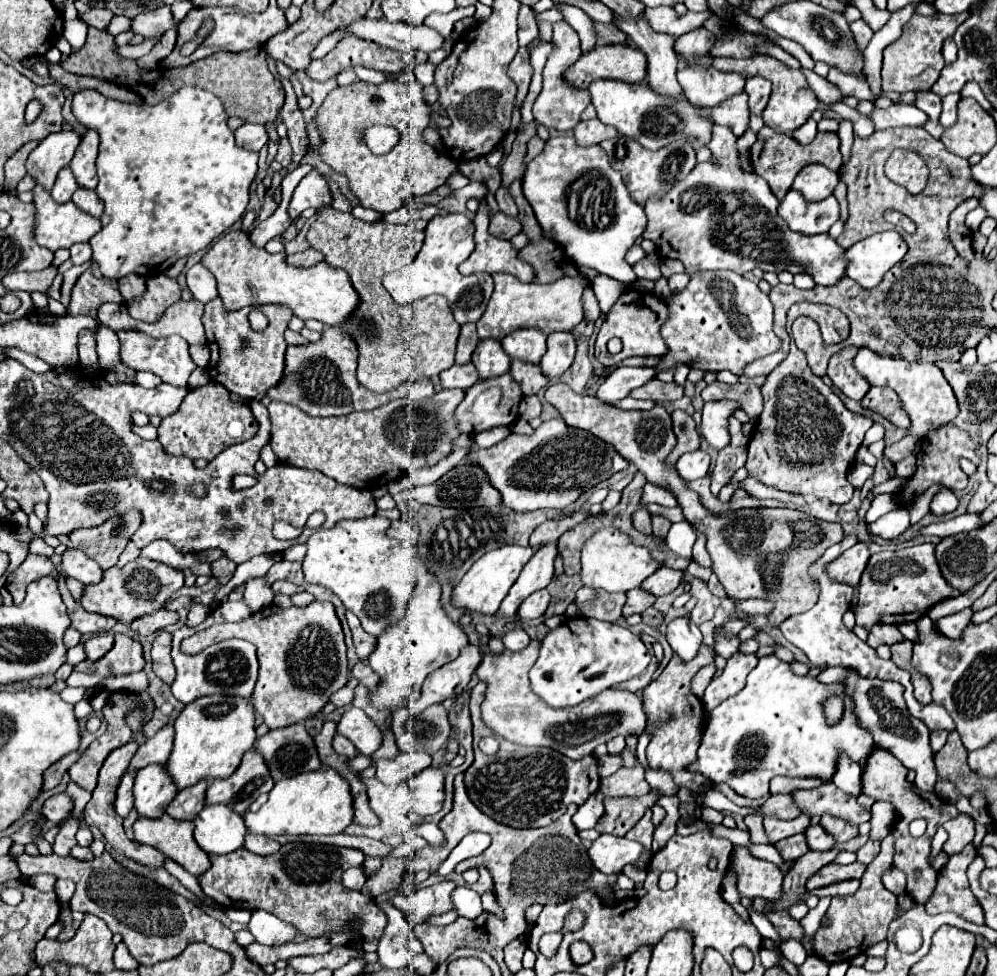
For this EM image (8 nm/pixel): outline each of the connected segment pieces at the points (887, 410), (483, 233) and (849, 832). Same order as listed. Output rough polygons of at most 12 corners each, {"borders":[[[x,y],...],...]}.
{"borders":[[[872,387],[862,399],[870,411],[896,427],[910,427],[900,397],[886,387]],[[482,199],[474,219],[476,249],[458,267],[470,273],[510,273],[532,281],[534,271],[510,241],[488,233]],[[824,815],[822,825],[836,843],[858,835],[858,825]]]}

